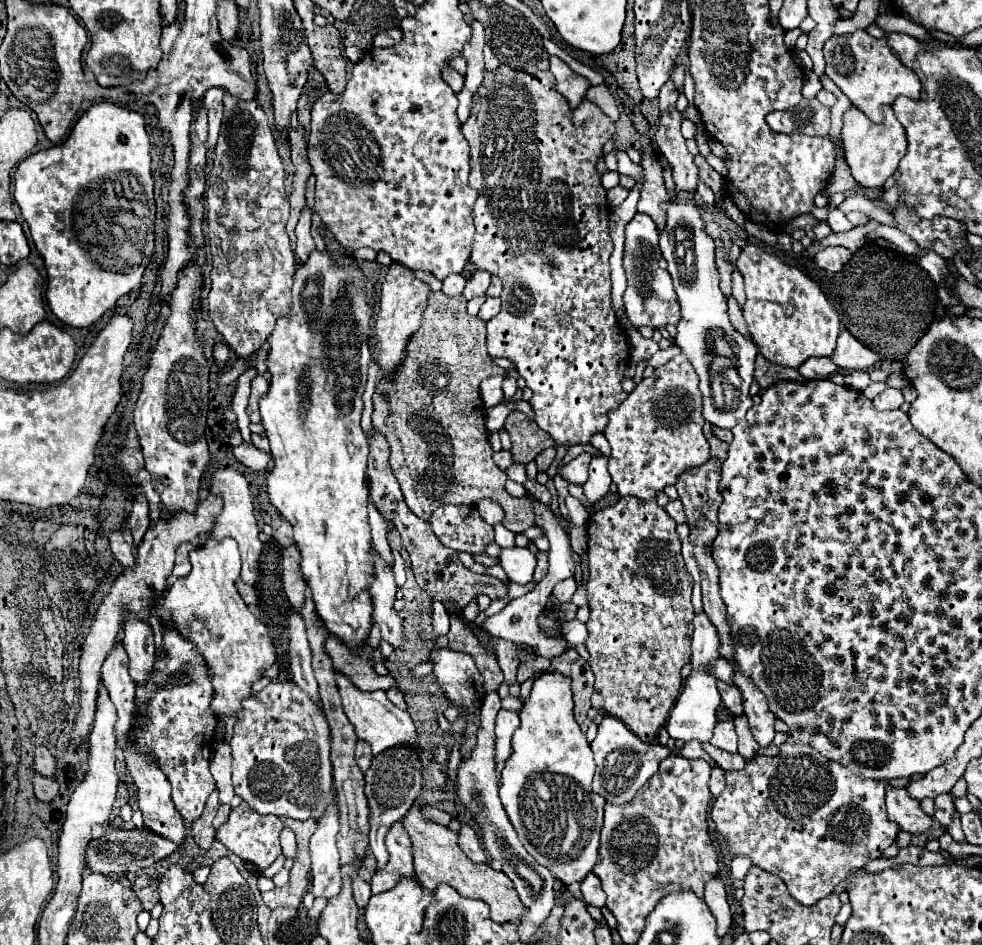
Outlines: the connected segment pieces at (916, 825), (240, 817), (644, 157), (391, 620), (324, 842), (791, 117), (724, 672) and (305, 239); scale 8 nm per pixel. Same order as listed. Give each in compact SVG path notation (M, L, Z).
M905 787L887 789L885 801L887 801L889 821L897 823L903 831L909 831L915 835L931 827L931 817L921 809L919 801L907 793Z
M241 803L239 807L231 809L229 819L215 831L215 839L243 861L255 865L257 869L267 869L281 855L281 845L279 845L281 831L283 831L283 823L279 821L279 817L259 815L247 803Z
M641 153L639 165L643 167L643 185L637 211L647 213L655 221L657 229L665 229L665 211L661 209L661 203L667 199L667 189L661 177L663 167L651 153Z
M373 551L373 563L375 563L375 581L371 585L371 597L373 597L373 621L381 627L381 637L395 649L403 645L403 621L393 609L395 603L395 579L393 579L393 567L387 565L375 551Z
M337 801L329 805L325 817L321 817L317 831L311 837L309 849L313 859L313 897L331 899L341 893L341 865L339 851L335 847L335 837L339 833L339 817L337 817Z
M801 99L799 105L787 111L773 111L767 123L777 133L805 133L805 135L827 135L831 127L831 109L821 105L817 99Z
M717 659L710 664L709 671L716 678L733 685L733 675L735 673L735 669L733 665L731 665L725 659Z
M305 207L301 213L301 219L297 223L297 229L295 229L295 235L297 235L295 255L299 259L299 265L303 265L309 259L309 253L315 249L315 243L313 243L309 229L311 229L311 211Z

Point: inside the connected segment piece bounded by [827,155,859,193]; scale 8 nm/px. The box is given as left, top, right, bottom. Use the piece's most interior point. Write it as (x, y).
(841, 181)

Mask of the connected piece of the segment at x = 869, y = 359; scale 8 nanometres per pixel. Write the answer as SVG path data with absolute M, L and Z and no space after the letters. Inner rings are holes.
M843 329L837 337L837 347L831 361L845 371L867 371L875 367L881 359L877 357L877 353L861 345L847 329Z

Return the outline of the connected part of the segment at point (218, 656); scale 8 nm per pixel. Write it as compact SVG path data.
M209 539L205 547L191 551L189 557L191 557L193 571L187 577L175 579L173 585L169 587L169 591L165 595L157 597L155 609L157 609L161 623L173 621L177 625L177 629L181 631L181 635L187 641L195 643L197 649L201 649L207 665L209 665L209 671L213 675L215 695L213 695L211 707L217 715L231 717L237 713L241 701L251 695L251 683L261 679L263 671L275 663L275 647L267 633L267 627L247 609L247 605L243 603L241 595L235 589L235 579L239 579L239 571L241 571L237 543L233 539L223 539L223 541Z

